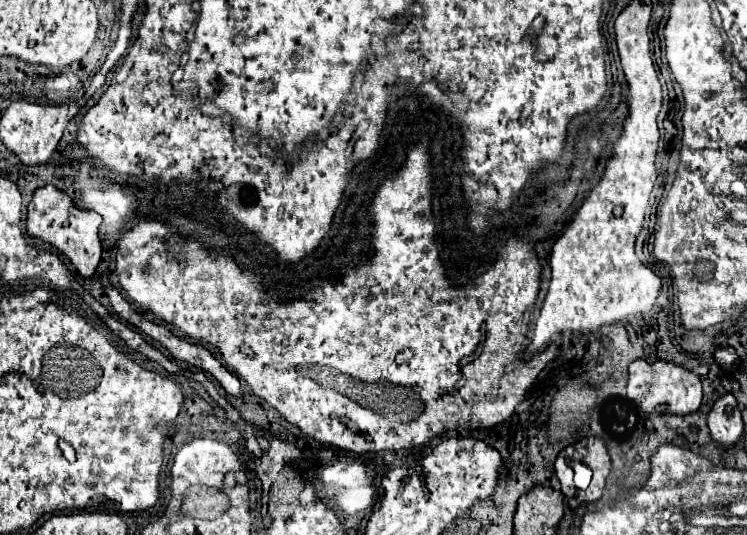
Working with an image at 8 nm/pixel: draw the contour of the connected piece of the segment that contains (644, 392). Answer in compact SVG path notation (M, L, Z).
M636 359L630 365L628 371L628 385L626 385L626 395L630 401L634 401L638 405L640 411L646 413L678 413L678 415L686 415L686 413L694 413L700 403L702 403L702 383L700 377L688 369L684 369L682 365L658 359L654 363L648 363L646 359Z

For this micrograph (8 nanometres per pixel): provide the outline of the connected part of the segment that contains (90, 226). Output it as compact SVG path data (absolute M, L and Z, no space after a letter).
M44 185L34 191L34 197L28 205L28 233L40 237L54 245L62 255L66 255L82 277L92 277L100 263L102 247L98 239L98 227L102 217L96 211L80 211L72 199L56 189L54 185Z

